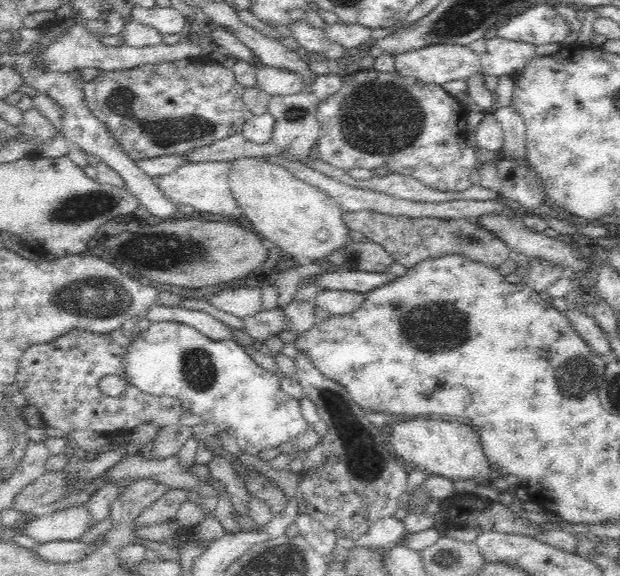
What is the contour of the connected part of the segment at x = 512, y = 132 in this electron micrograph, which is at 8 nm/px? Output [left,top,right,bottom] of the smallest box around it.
[491,107,526,163]

